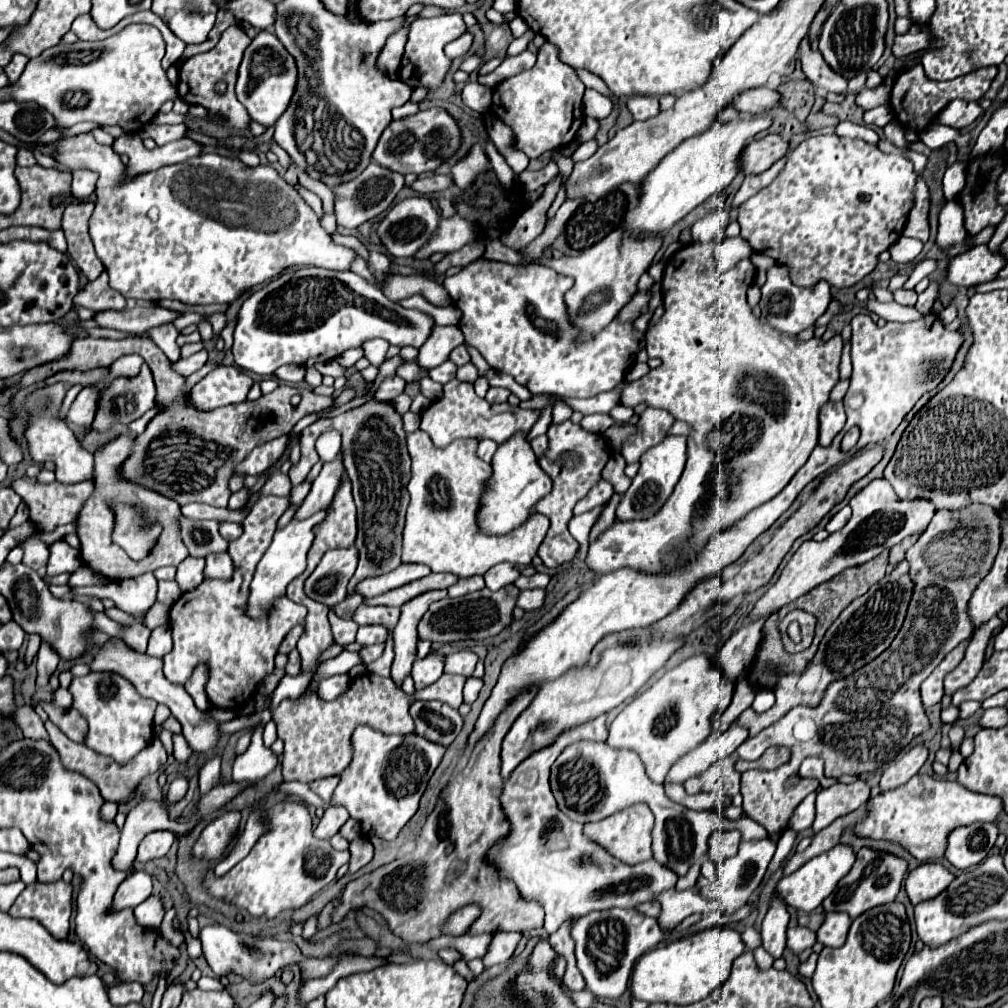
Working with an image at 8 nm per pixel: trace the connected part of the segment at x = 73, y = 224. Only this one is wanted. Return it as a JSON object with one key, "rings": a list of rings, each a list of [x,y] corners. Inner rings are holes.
{"rings":[[[93,204],[67,206],[63,210],[61,230],[67,240],[67,254],[73,258],[77,268],[87,276],[99,276],[103,272],[101,260],[97,258],[91,236],[89,236],[89,218],[93,214]]]}

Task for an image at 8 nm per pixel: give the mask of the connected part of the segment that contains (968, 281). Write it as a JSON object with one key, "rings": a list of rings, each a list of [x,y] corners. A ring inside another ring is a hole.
{"rings":[[[987,244],[975,246],[969,254],[957,256],[949,260],[947,278],[957,286],[977,286],[983,282],[991,282],[1005,268],[1007,258],[1001,252],[991,252]]]}

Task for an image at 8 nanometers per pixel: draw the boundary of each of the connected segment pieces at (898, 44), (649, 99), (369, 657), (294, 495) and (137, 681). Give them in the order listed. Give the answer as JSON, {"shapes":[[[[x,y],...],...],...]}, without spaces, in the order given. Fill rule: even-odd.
{"shapes":[[[[913,24],[905,34],[895,36],[893,40],[893,54],[895,58],[919,54],[929,46],[929,32],[923,24]]],[[[631,96],[627,100],[627,108],[633,120],[647,120],[659,114],[659,98],[657,96]]],[[[375,644],[375,646],[367,646],[367,648],[363,648],[359,654],[363,656],[363,660],[365,660],[365,664],[371,664],[373,660],[377,660],[381,654],[383,654],[383,650],[385,650],[385,644]]],[[[304,481],[303,483],[293,486],[290,491],[290,505],[300,505],[311,488],[311,482]]],[[[111,638],[109,646],[105,650],[101,650],[101,654],[97,654],[97,658],[91,662],[91,670],[93,672],[115,672],[115,674],[123,676],[125,680],[129,680],[143,698],[151,698],[157,704],[165,704],[171,710],[171,716],[177,718],[177,722],[181,724],[183,736],[195,752],[207,752],[217,744],[219,724],[213,722],[207,716],[207,712],[201,712],[193,706],[193,700],[189,698],[189,694],[185,692],[183,686],[173,684],[165,678],[163,662],[159,658],[151,658],[147,654],[137,654],[135,650],[129,650],[129,646],[125,646],[125,642],[121,642],[119,638]]]]}

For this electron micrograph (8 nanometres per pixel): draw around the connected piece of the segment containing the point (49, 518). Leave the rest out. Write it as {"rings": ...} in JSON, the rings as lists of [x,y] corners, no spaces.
{"rings":[[[19,478],[11,484],[11,488],[21,496],[21,500],[31,510],[31,522],[35,524],[37,530],[43,530],[43,532],[51,532],[57,526],[75,522],[75,518],[81,510],[81,504],[85,504],[85,498],[89,498],[89,494],[93,492],[93,486],[95,486],[93,482],[81,482],[81,484],[73,484],[73,486],[65,486],[59,482],[39,484],[39,482],[31,482],[27,478]]]}

